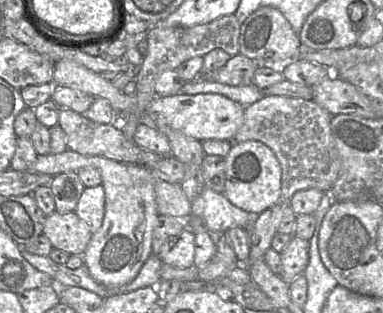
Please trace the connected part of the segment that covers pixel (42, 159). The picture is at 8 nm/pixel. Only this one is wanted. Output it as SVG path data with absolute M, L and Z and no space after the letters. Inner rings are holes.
M69 149L59 154L38 155L25 172L55 176L63 172L77 172L83 167L94 167L99 171L105 192L103 222L92 234L82 255L84 265L95 281L108 288L120 288L137 276L152 254L153 230L159 216L154 192L157 179L148 167L102 156L82 155Z

